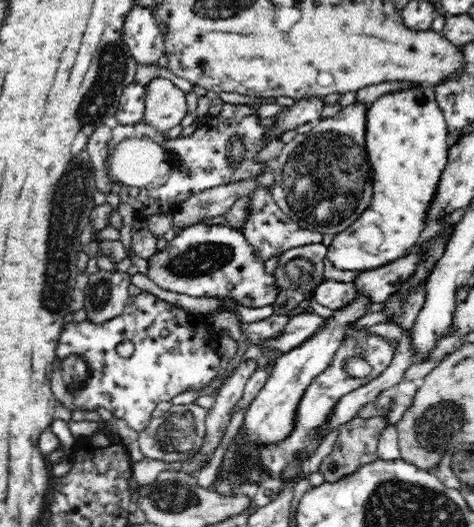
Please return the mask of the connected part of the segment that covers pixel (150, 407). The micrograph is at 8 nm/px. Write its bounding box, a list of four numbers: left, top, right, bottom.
[50,291,221,432]

